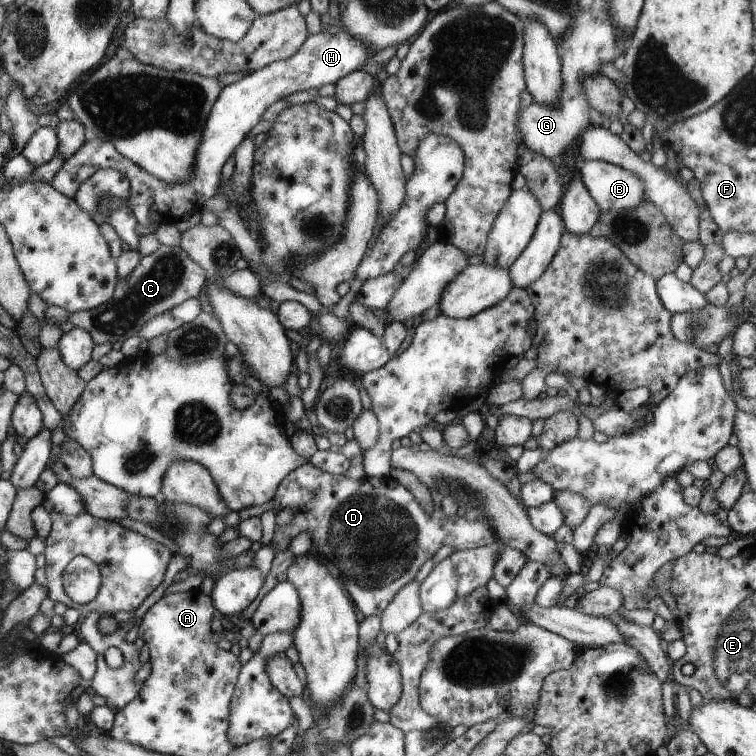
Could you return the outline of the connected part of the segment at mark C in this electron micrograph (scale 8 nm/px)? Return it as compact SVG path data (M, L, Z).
M161 244L153 253L141 257L136 268L126 278L118 281L113 298L85 311L69 314L75 327L82 327L94 339L95 344L124 342L138 331L153 316L182 304L185 300L198 297L208 273L201 264L179 246Z

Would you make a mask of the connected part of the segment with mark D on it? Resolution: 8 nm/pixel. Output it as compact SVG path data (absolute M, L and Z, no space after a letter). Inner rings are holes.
M304 463L301 467L294 469L286 475L282 484L277 488L277 494L268 503L258 506L243 508L238 511L240 520L244 521L251 517L260 517L267 510L277 510L291 506L294 508L294 520L292 523L278 527L274 533L271 544L275 552L287 550L287 546L294 536L301 532L312 534L313 550L325 556L327 560L337 566L339 578L345 581L350 596L357 603L358 610L364 616L378 615L384 612L389 606L397 592L405 584L412 582L420 566L434 556L437 550L444 545L454 546L455 551L475 549L489 545L498 540L492 524L486 519L476 521L465 520L460 514L445 516L441 506L435 506L432 518L424 520L424 510L416 502L416 498L398 483L391 476L369 477L365 475L361 479L350 478L349 476L334 476L325 473L322 469L315 467L312 463Z

